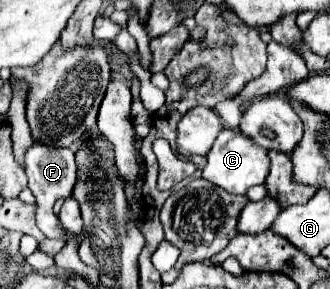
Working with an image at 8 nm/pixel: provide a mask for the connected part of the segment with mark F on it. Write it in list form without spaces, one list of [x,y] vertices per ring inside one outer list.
[[[32,144],[24,156],[24,170],[28,176],[28,188],[36,198],[36,226],[48,238],[66,240],[64,232],[58,228],[58,216],[52,212],[52,206],[58,198],[66,198],[72,194],[72,188],[76,184],[74,152],[70,148],[48,148],[44,144]]]

